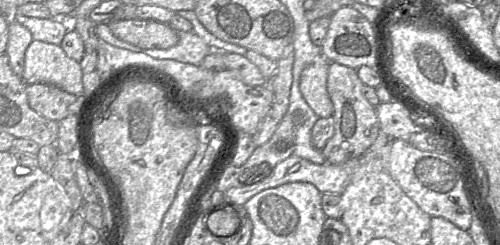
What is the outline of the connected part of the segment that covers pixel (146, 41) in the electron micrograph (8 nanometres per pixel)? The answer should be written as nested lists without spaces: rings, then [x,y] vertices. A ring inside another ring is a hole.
[[[139,18],[104,23],[108,23],[109,28],[117,38],[141,49],[169,49],[178,43],[177,32],[169,24]]]

